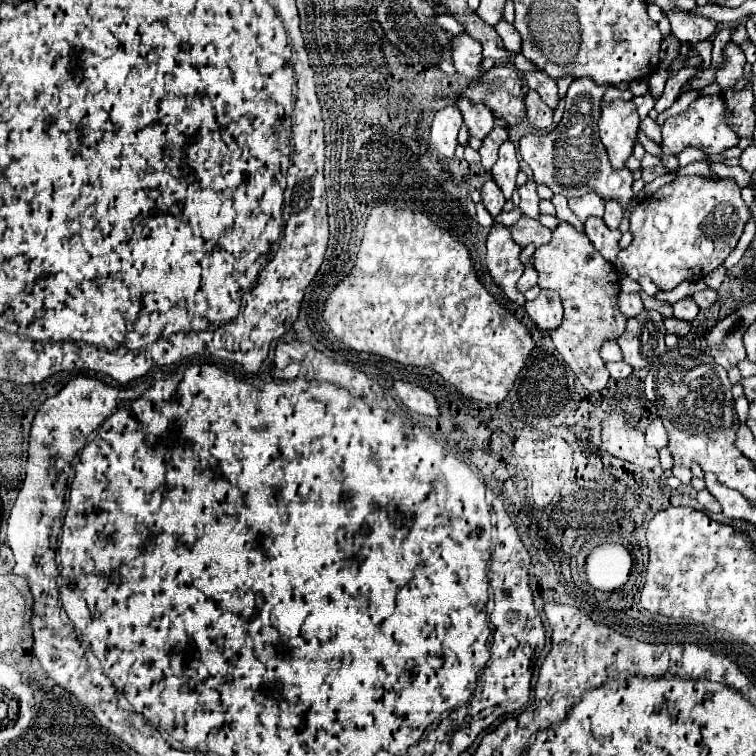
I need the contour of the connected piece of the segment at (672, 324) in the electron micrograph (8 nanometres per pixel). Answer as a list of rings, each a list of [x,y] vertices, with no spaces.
[[[671,317],[671,319],[665,319],[665,329],[667,329],[667,333],[673,333],[673,335],[677,335],[677,337],[683,337],[683,335],[689,333],[691,323]]]

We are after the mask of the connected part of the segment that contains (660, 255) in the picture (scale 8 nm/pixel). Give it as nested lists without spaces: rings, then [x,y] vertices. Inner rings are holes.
[[[677,177],[671,185],[661,187],[653,197],[643,199],[637,209],[631,213],[631,233],[633,241],[627,249],[619,251],[619,259],[623,261],[625,273],[639,281],[641,277],[649,277],[661,291],[671,291],[683,281],[703,279],[707,273],[711,273],[715,267],[723,265],[727,255],[735,249],[743,227],[749,219],[749,209],[741,199],[739,185],[731,177]]]

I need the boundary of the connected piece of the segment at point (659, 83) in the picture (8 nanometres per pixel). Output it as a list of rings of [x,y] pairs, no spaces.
[[[659,69],[659,71],[655,71],[655,73],[649,77],[649,95],[651,95],[653,99],[659,99],[659,97],[661,97],[667,79],[669,79],[669,73],[667,73],[665,69]]]

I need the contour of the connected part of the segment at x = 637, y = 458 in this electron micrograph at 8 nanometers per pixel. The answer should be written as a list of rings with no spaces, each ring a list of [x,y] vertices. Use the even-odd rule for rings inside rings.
[[[613,414],[603,423],[603,445],[605,451],[616,457],[623,457],[635,465],[653,469],[659,465],[659,451],[647,447],[643,433],[629,431],[626,433],[626,421],[623,414]]]

